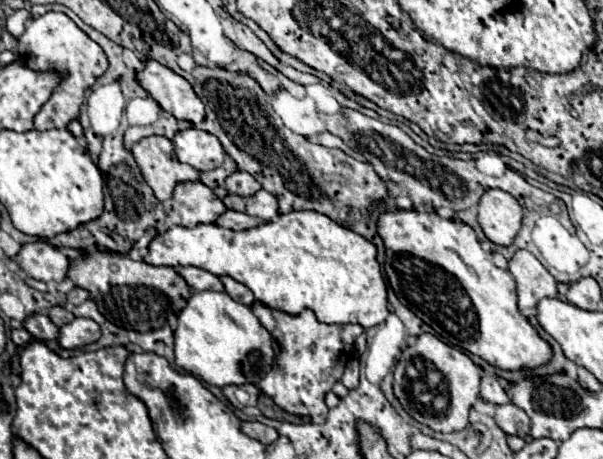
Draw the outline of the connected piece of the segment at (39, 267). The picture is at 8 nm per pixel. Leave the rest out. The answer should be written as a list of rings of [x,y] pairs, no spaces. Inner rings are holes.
[[[36,240],[32,244],[24,244],[20,254],[16,256],[20,268],[42,282],[62,282],[68,276],[70,260],[60,250],[50,246],[44,240]]]

